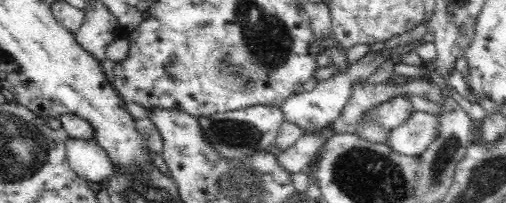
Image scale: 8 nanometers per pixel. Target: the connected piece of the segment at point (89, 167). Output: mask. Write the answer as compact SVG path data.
M64 136L70 169L82 179L103 185L112 177L113 163L98 142L92 139L70 139Z

